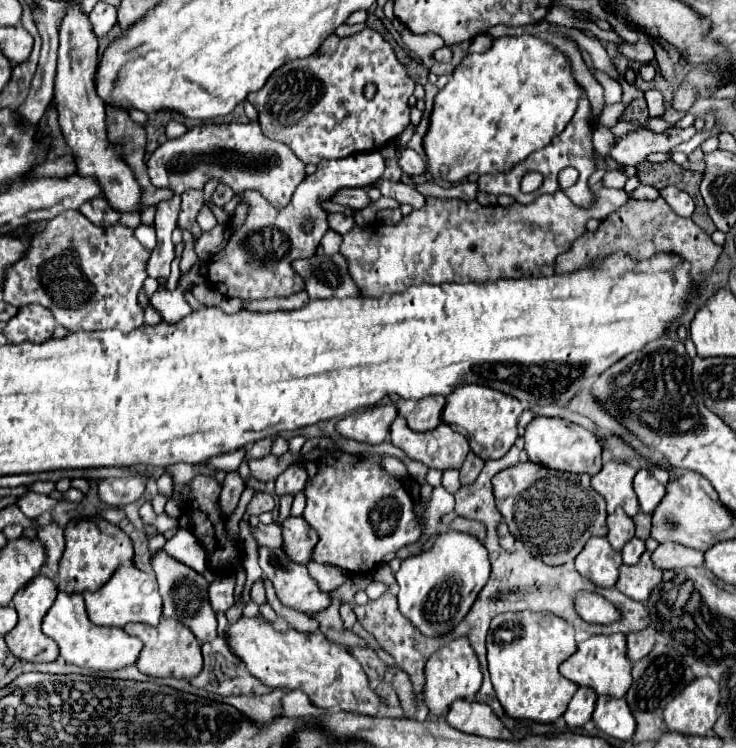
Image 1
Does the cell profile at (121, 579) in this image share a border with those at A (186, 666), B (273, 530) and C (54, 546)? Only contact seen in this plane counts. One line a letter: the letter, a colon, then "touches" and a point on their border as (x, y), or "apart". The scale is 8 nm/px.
A: touches (143, 623)
B: apart
C: apart

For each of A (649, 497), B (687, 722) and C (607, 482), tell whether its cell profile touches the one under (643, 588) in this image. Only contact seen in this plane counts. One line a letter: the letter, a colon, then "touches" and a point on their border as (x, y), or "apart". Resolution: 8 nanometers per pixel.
A: apart
B: apart
C: apart

